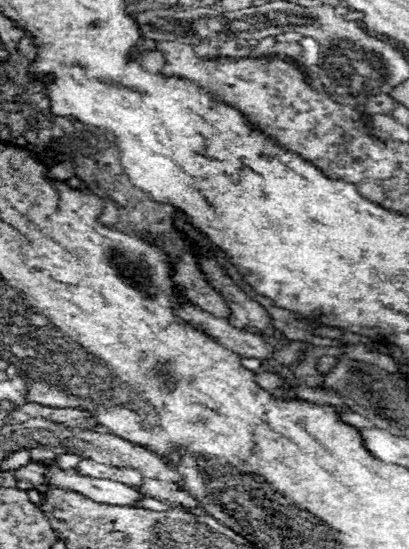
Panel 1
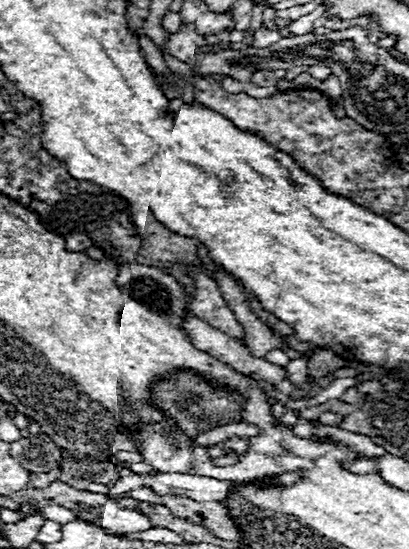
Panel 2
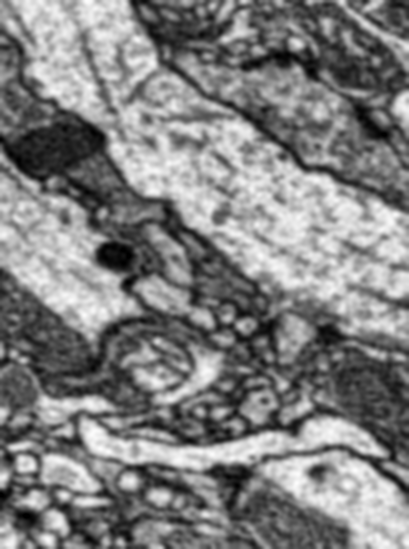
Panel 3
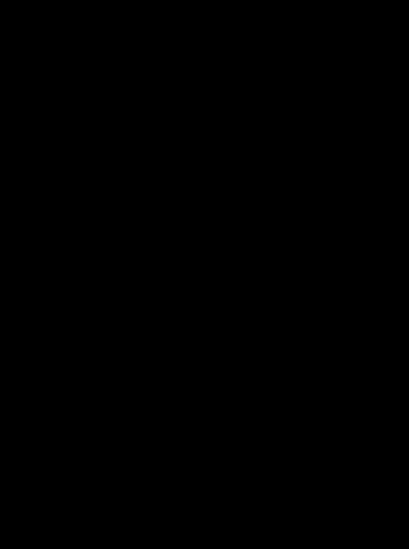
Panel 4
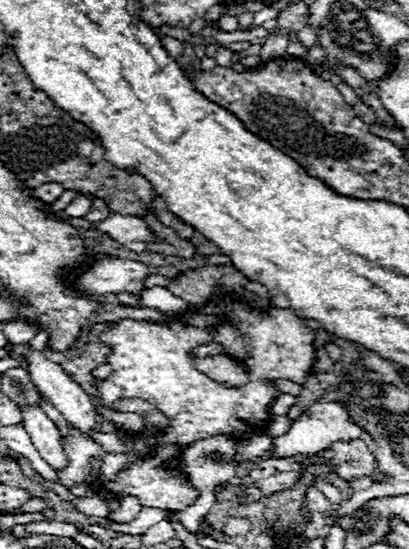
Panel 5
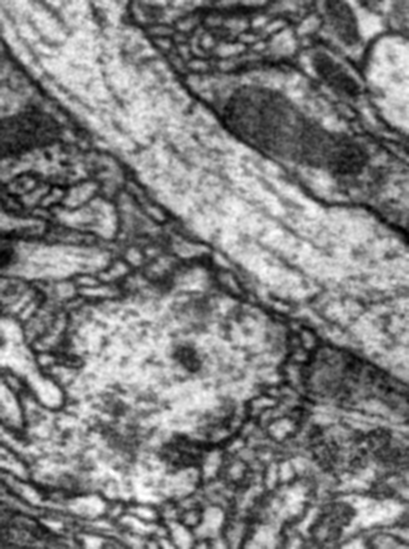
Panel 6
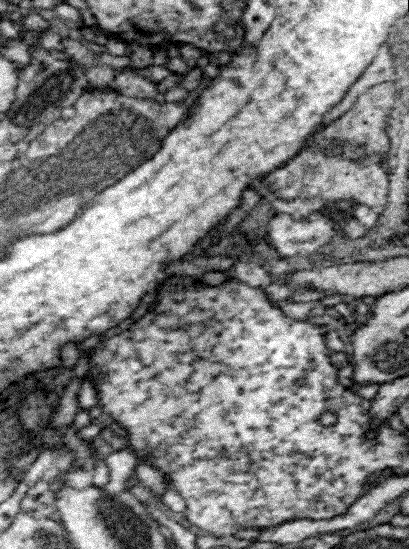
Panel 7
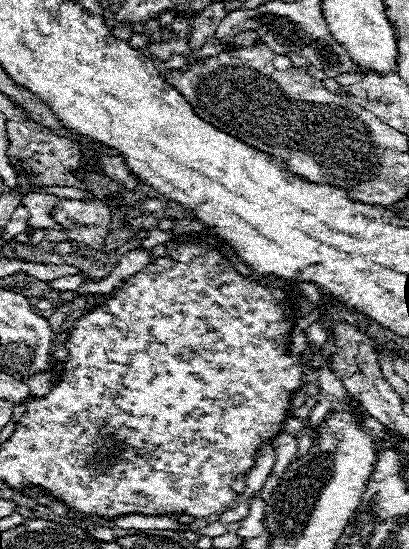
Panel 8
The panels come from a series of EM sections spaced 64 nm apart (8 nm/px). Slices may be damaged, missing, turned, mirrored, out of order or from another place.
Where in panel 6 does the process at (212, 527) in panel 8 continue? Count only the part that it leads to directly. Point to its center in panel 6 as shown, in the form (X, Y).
(134, 525)

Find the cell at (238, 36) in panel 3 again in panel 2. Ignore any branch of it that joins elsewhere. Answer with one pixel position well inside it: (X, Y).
(264, 37)

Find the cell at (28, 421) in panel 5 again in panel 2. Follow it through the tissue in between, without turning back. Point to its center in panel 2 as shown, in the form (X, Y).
(79, 537)

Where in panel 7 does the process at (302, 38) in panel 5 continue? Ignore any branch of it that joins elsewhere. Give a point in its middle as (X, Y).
(50, 42)

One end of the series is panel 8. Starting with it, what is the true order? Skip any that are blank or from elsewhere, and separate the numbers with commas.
8, 7, 6, 5, 3, 2, 1

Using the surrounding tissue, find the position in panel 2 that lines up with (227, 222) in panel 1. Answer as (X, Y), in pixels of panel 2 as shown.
(254, 254)

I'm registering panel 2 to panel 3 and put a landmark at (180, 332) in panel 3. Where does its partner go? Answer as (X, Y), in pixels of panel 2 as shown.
(208, 365)

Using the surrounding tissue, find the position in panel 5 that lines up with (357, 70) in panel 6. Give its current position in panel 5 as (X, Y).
(371, 69)

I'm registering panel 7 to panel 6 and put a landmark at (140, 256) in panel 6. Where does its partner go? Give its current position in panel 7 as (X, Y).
(238, 279)

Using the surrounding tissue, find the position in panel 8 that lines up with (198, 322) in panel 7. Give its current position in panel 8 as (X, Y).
(201, 300)

